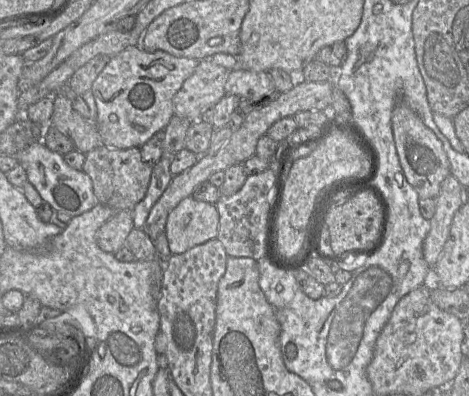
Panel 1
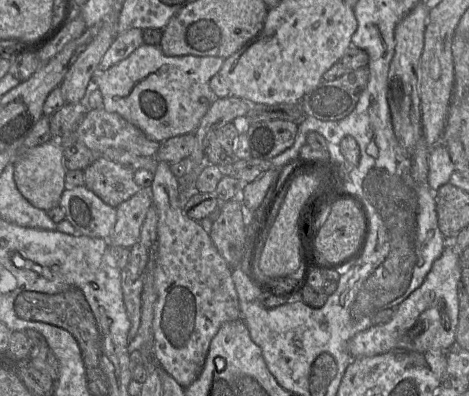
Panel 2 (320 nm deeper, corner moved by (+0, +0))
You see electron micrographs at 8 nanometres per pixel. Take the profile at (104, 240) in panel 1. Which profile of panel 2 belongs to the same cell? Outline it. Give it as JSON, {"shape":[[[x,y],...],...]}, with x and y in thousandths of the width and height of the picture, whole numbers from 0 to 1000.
{"shape":[[[299,477],[247,523],[249,553],[230,619],[279,626],[299,609],[305,561],[326,505],[320,480]]]}

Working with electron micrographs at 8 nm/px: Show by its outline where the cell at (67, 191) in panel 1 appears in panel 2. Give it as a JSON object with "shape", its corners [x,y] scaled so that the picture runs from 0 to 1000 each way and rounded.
{"shape":[[[181,467],[139,475],[124,518],[173,593],[232,604],[249,553],[247,525],[222,513]]]}

